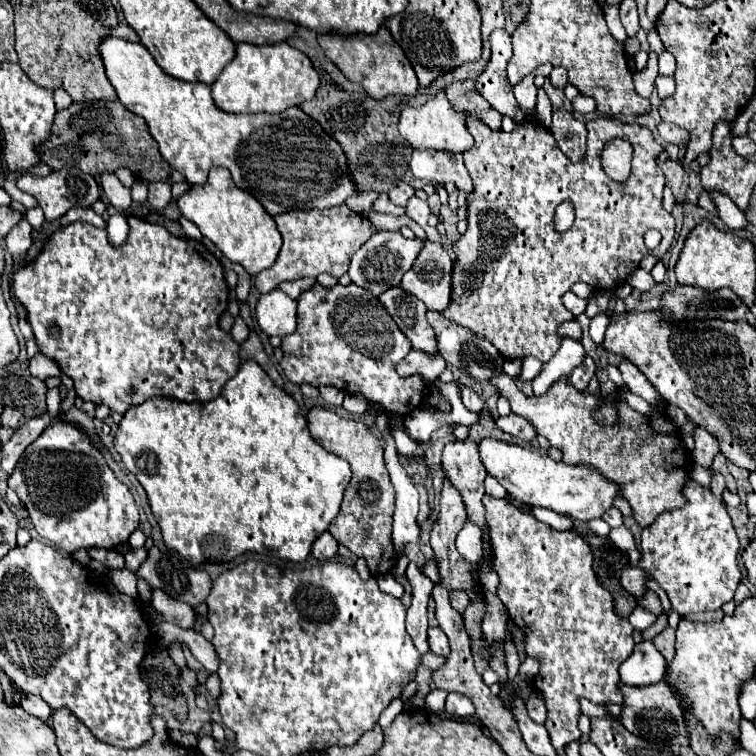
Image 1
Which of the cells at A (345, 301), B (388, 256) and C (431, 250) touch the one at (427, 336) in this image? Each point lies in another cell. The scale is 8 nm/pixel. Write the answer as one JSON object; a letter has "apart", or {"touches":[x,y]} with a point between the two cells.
{"A":{"touches":[394,322]},"B":{"touches":[387,289]},"C":{"touches":[413,296]}}

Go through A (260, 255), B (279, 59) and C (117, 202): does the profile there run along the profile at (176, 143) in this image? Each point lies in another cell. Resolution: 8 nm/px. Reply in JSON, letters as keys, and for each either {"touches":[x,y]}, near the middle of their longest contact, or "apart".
{"A":{"touches":[235,186]},"B":{"touches":[246,113]},"C":"apart"}

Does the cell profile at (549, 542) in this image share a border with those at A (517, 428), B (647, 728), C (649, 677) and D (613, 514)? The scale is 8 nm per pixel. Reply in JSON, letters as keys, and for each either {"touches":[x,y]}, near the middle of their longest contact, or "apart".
{"A":"apart","B":{"touches":[622,693]},"C":{"touches":[622,662]},"D":"apart"}

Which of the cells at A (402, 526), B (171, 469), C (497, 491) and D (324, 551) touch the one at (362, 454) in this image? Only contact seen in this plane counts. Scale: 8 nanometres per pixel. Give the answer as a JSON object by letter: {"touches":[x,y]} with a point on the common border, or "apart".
{"A":{"touches":[394,495]},"B":{"touches":[337,456]},"C":"apart","D":{"touches":[333,536]}}

